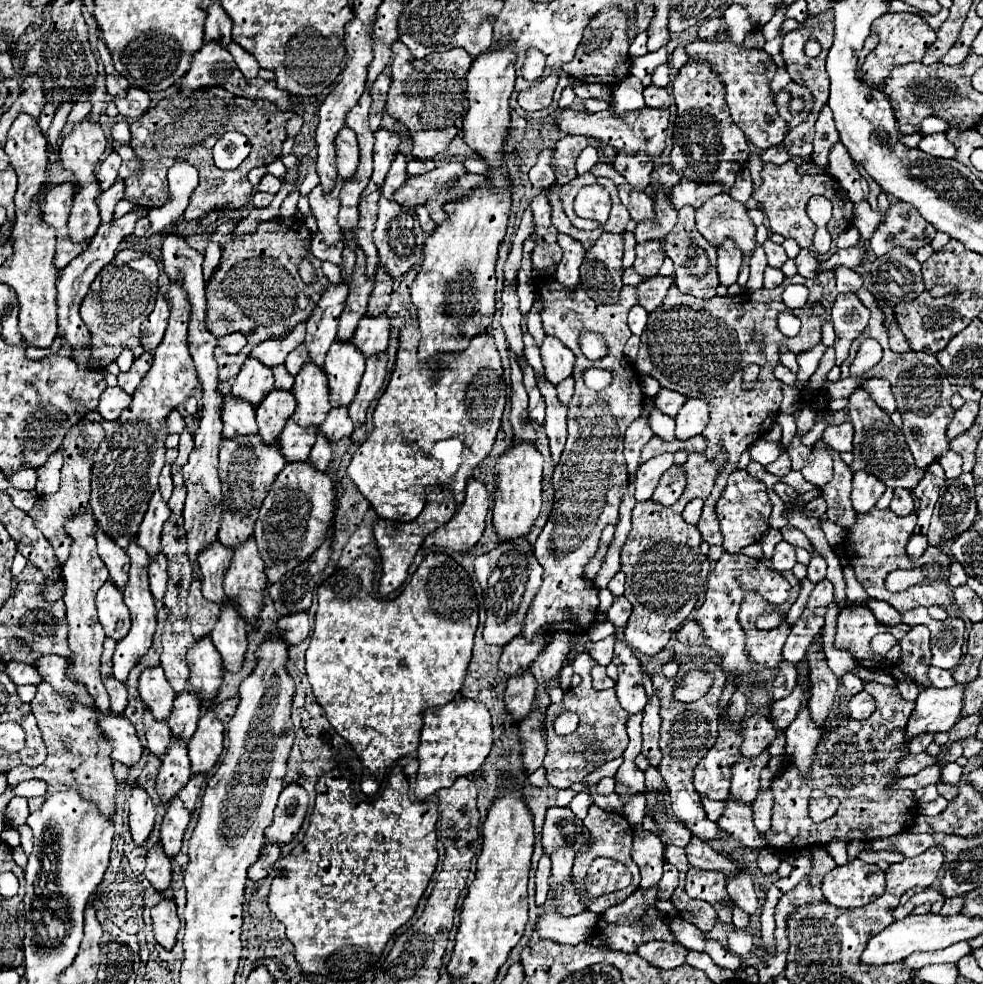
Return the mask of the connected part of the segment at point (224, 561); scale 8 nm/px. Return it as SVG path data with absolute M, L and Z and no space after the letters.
M219 541L207 547L199 555L199 569L203 579L203 597L207 601L213 601L217 605L223 605L225 593L223 593L223 575L231 563L233 551L223 547Z

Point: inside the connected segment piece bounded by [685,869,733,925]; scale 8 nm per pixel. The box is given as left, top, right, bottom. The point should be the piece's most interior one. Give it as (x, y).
(708, 885)

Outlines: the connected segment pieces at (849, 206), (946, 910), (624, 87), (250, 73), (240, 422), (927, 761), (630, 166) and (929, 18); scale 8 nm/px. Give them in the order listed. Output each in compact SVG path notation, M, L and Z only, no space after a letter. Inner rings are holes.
M787 161L783 165L773 165L773 163L763 163L761 169L761 187L753 191L753 199L759 201L763 213L767 215L767 225L773 233L783 235L785 239L795 239L799 247L811 249L813 251L813 235L815 235L815 225L807 217L807 201L813 195L823 195L833 203L833 217L827 223L827 231L831 233L833 239L841 231L849 227L849 215L853 215L853 203L845 197L843 189L837 185L837 181L831 175L799 175L797 165L793 161Z
M957 895L957 897L945 901L945 907L941 909L941 913L943 913L943 915L955 915L955 913L961 911L961 907L963 907L963 897Z
M629 75L621 85L613 87L613 99L615 105L609 107L613 113L625 113L625 111L639 111L645 107L643 101L643 85L637 77Z
M235 41L229 43L229 53L233 55L237 67L241 69L243 77L249 77L249 79L255 79L257 77L257 71L259 71L259 65L257 65L257 59L251 55L251 53L245 53L245 49L241 49L241 45L237 45Z
M227 395L223 403L223 435L227 439L233 439L253 433L257 433L255 407L247 401Z
M909 753L909 757L905 759L899 759L897 763L897 777L905 777L905 775L915 775L919 773L921 769L937 763L939 757L929 757L927 753L919 753L919 755L913 755Z
M617 153L615 169L629 181L633 189L643 191L649 185L649 175L653 171L653 159L647 153L635 153L635 155Z
M941 9L939 13L935 13L935 15L929 15L929 13L921 13L921 17L925 19L925 23L931 27L931 29L939 29L943 23L945 23L945 19L947 19L947 9Z

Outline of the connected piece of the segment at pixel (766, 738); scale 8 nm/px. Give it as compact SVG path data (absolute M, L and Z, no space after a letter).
M753 715L751 719L745 721L745 727L743 727L743 739L745 739L741 745L743 757L761 755L763 749L767 749L775 737L777 735L771 721L761 715Z

